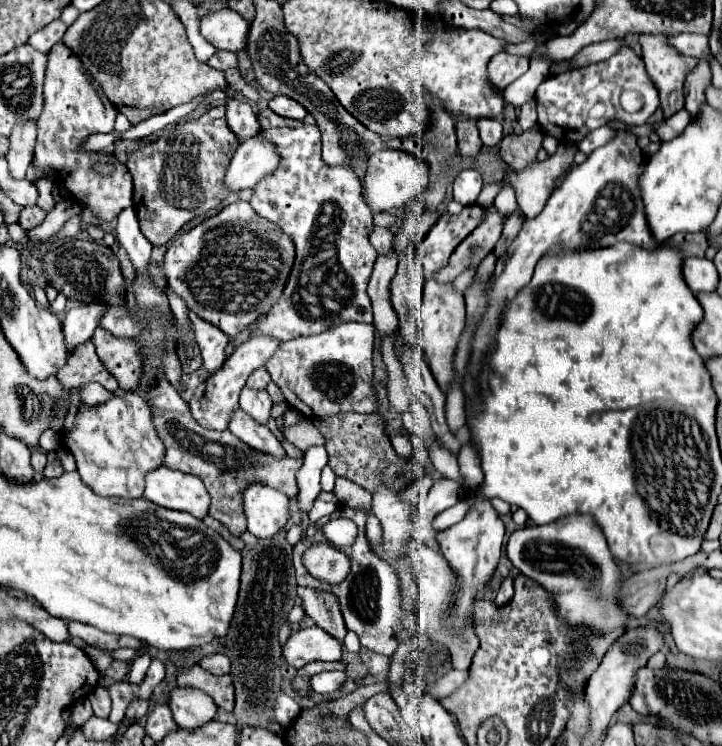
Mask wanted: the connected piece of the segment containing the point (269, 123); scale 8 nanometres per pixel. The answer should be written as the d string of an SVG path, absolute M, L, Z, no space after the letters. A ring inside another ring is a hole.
M264 109L264 111L260 113L260 125L262 125L262 129L272 129L272 127L300 127L302 121L296 121L296 119L284 119L284 117L276 115L274 111Z

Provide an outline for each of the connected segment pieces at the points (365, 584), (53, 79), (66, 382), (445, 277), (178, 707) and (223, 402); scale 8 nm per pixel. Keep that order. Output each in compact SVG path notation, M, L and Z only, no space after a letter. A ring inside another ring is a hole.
M340 505L330 517L322 517L318 519L314 525L318 529L318 533L314 535L312 543L324 543L326 537L322 535L322 525L328 519L336 519L336 517L348 517L358 525L358 537L356 543L348 549L344 549L344 555L348 555L350 559L350 573L344 581L340 581L336 587L330 587L332 593L336 593L340 597L340 609L346 621L346 627L354 633L358 633L360 643L364 647L368 647L370 651L376 653L384 653L384 655L392 655L398 647L398 621L400 621L400 589L398 589L398 577L394 573L394 569L382 561L378 555L374 555L374 551L370 549L370 543L366 539L366 521L368 521L368 513L364 509L354 509L348 505Z
M56 43L56 47L52 47L52 51L48 53L48 63L46 63L46 79L44 79L44 111L38 119L38 143L36 143L36 151L34 151L34 159L32 163L38 169L56 169L60 173L62 183L66 185L66 189L76 197L82 199L84 205L88 205L94 215L100 221L110 221L114 219L124 207L132 205L132 177L126 171L124 165L118 163L118 159L114 159L116 163L116 171L110 177L98 175L94 171L94 163L96 161L106 161L106 155L98 155L98 153L86 153L80 149L80 143L92 135L92 133L110 133L114 129L114 119L118 110L108 99L104 93L100 91L100 87L92 83L92 77L86 73L84 65L80 63L80 59L74 55L72 49L64 47L64 43Z
M90 341L78 345L76 351L68 355L68 363L64 363L64 367L60 367L56 377L65 389L73 389L84 383L96 381L102 387L106 387L108 391L114 391L114 377L100 363L100 359L94 351L94 345Z
M494 205L484 209L484 221L456 247L456 251L450 257L450 263L434 273L436 281L448 283L454 281L464 269L476 267L496 245L500 233L502 233L502 223L504 217L498 213Z
M174 687L168 697L168 707L172 711L174 721L184 729L200 727L216 715L214 701L204 695L200 689L192 687Z
M250 335L246 341L236 345L232 355L226 359L222 371L208 377L206 381L202 381L196 387L196 391L194 391L194 395L190 399L190 411L192 411L194 419L206 429L228 429L230 417L238 409L238 395L240 395L242 387L246 385L248 375L254 369L264 367L266 361L278 351L278 347L280 347L280 341L272 339L268 335Z

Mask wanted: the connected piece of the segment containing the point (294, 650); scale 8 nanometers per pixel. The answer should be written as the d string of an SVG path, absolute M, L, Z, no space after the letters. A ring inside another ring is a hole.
M320 627L310 629L298 629L292 631L288 641L282 647L282 655L286 663L300 669L310 661L322 659L322 661L340 661L342 645L332 635L328 635Z

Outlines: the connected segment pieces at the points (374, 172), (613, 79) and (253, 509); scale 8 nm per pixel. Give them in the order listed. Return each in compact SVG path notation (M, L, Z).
M384 147L368 159L368 171L364 177L364 197L372 211L392 211L406 205L412 197L420 195L424 185L428 185L430 167L428 163L408 155L408 151Z
M622 45L606 61L550 75L536 89L538 123L560 143L574 145L584 139L586 131L594 131L614 117L628 127L642 125L660 107L658 91L646 73L644 61L628 45Z
M252 483L242 491L248 531L258 539L276 535L288 521L288 497L264 483Z

